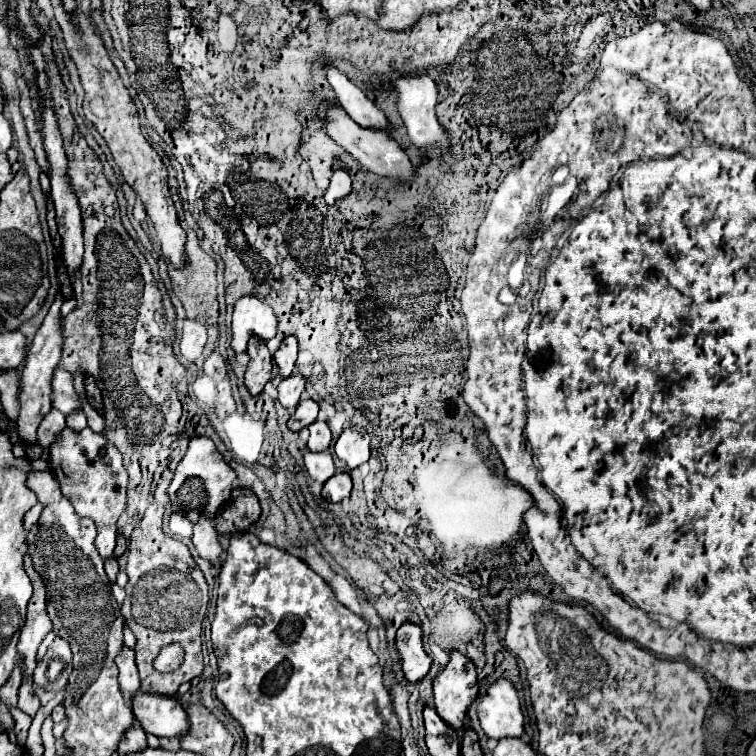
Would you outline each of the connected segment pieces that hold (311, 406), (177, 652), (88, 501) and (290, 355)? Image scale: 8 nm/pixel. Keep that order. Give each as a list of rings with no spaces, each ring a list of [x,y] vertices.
[[[300,400],[298,406],[294,408],[292,416],[288,418],[286,426],[292,430],[292,432],[298,432],[302,430],[304,426],[310,426],[318,416],[318,404],[314,400]]]
[[[168,644],[154,658],[154,668],[158,672],[174,672],[184,660],[184,648],[180,644]]]
[[[64,428],[56,440],[50,444],[50,468],[60,482],[62,494],[74,504],[80,516],[88,516],[94,520],[98,528],[98,536],[94,540],[96,550],[106,560],[112,556],[116,546],[116,522],[126,508],[126,484],[128,474],[122,466],[122,456],[106,436],[84,428],[74,432]]]
[[[286,336],[282,340],[282,346],[272,354],[274,364],[280,368],[280,376],[286,378],[292,374],[294,364],[296,364],[296,354],[298,354],[298,344],[294,336]]]

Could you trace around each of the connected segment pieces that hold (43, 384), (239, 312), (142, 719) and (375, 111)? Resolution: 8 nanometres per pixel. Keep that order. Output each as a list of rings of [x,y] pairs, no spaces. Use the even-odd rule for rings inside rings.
[[[58,292],[54,304],[50,306],[48,316],[44,318],[42,326],[38,328],[38,332],[36,332],[36,336],[34,336],[30,348],[28,348],[28,356],[26,356],[24,368],[22,368],[22,372],[20,372],[20,394],[18,394],[20,414],[18,414],[18,420],[16,420],[16,430],[18,430],[20,440],[26,442],[26,444],[36,444],[36,430],[38,430],[42,418],[44,418],[44,416],[50,412],[50,408],[52,408],[52,404],[50,404],[50,380],[52,380],[52,374],[54,374],[56,364],[60,362],[60,354],[62,354],[62,330],[60,330],[60,326],[62,326],[62,320],[60,320],[60,306],[62,306],[62,304],[64,304],[64,298],[62,298],[60,292]]]
[[[244,296],[236,302],[232,314],[232,342],[230,348],[240,354],[246,352],[250,336],[270,340],[276,336],[276,314],[256,296]]]
[[[136,692],[130,698],[130,708],[140,726],[154,736],[178,738],[190,726],[182,704],[170,696]]]
[[[324,64],[324,72],[328,84],[336,92],[338,102],[342,104],[342,108],[346,108],[348,116],[354,122],[362,124],[364,128],[382,128],[382,130],[388,128],[388,120],[384,112],[346,74],[342,74],[332,64]]]

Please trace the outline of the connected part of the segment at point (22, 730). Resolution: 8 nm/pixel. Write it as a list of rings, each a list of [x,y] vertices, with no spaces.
[[[17,707],[11,708],[10,713],[15,722],[13,730],[18,738],[18,744],[24,746],[32,719]]]

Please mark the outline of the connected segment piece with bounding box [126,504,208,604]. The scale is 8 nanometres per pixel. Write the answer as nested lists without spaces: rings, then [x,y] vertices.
[[[150,504],[148,510],[144,512],[144,518],[140,520],[140,524],[134,528],[134,532],[130,536],[128,566],[126,566],[126,574],[128,574],[126,592],[134,592],[134,584],[138,584],[138,580],[142,580],[142,576],[146,576],[146,572],[154,572],[154,568],[174,568],[174,572],[186,572],[186,576],[190,576],[190,580],[194,580],[194,584],[198,584],[198,596],[202,596],[202,604],[208,604],[208,584],[206,584],[202,570],[194,562],[194,558],[184,542],[172,540],[170,536],[166,536],[162,532],[162,516],[164,516],[164,506]]]

